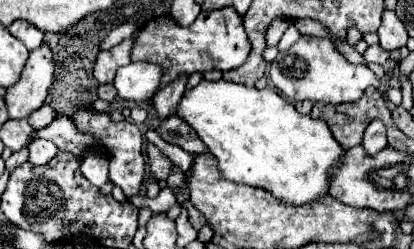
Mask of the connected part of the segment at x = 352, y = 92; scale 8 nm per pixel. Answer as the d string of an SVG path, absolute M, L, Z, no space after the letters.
M300 36L300 40L284 52L278 52L276 60L270 64L272 84L290 100L310 100L326 104L356 102L368 86L378 90L379 80L368 66L350 64L328 38L320 36Z

